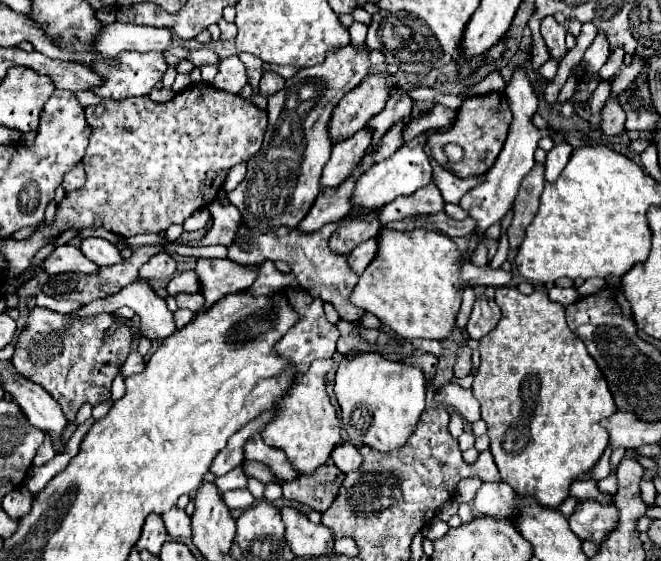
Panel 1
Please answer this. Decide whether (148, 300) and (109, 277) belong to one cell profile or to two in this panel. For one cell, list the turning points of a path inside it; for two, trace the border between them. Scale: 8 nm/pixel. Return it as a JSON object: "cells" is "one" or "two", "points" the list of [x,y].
{"cells":"two","points":[[84,305],[90,304],[93,300],[103,299],[104,297],[116,294],[127,284],[134,282],[139,275]]}

